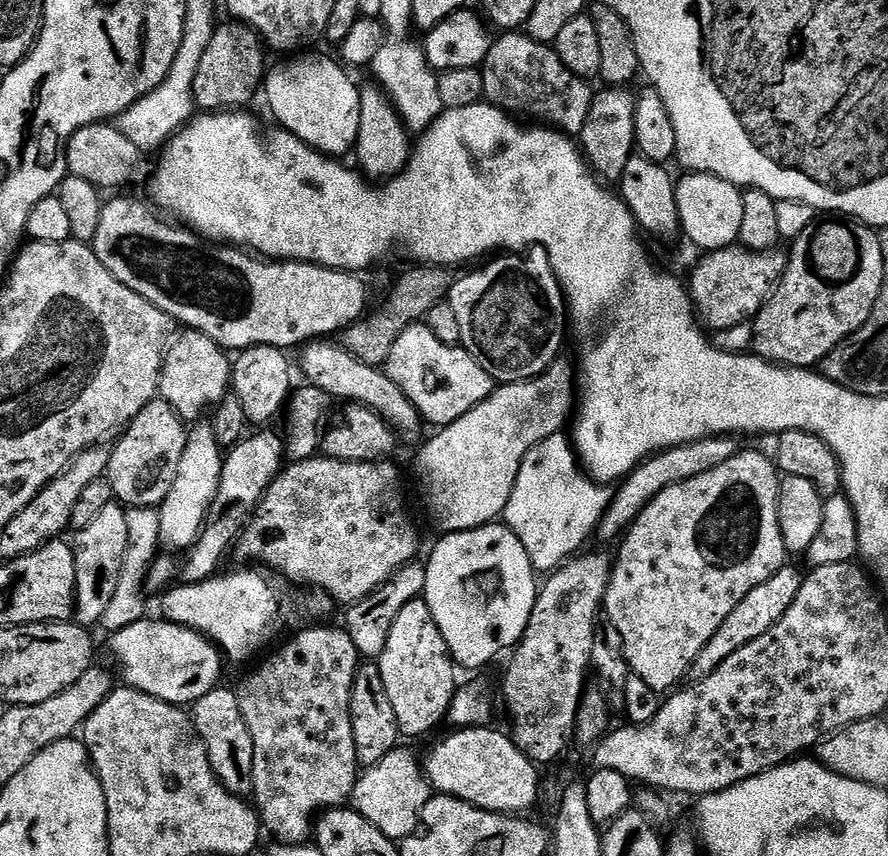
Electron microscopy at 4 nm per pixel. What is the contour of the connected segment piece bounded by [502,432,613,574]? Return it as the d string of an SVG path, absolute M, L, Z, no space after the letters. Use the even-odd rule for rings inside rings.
M559 432L544 439L523 459L519 467L518 478L515 479L514 490L507 500L507 508L503 514L505 525L522 542L527 556L535 571L546 574L555 571L561 564L574 556L591 534L599 527L600 520L612 501L613 491L607 486L592 480L581 468L579 459L571 441Z

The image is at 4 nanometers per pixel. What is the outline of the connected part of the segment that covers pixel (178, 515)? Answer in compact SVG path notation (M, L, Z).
M197 423L189 431L186 450L182 450L182 462L178 462L178 475L174 478L174 486L170 486L170 494L166 494L164 503L158 508L161 516L160 538L165 545L188 550L200 539L200 532L208 519L208 511L218 494L223 465L224 456L214 438L211 423Z

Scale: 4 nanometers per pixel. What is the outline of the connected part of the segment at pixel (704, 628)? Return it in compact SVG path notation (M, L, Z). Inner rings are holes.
M737 451L736 455L722 462L722 466L714 466L714 470L706 470L706 474L698 474L698 478L690 478L686 482L678 482L678 486L670 486L662 490L658 498L654 498L644 507L640 517L632 523L631 528L619 541L620 553L615 553L614 556L612 577L608 583L608 593L604 595L602 608L606 613L606 620L608 616L607 623L610 627L618 630L618 634L622 634L622 646L631 675L642 678L642 682L646 682L654 691L661 694L671 693L681 683L679 680L691 673L694 658L702 654L706 642L710 642L710 638L714 638L714 634L717 633L718 626L722 626L722 622L730 618L734 606L738 606L738 602L742 602L742 598L746 598L746 594L750 594L754 586L762 586L762 582L766 582L777 570L785 567L786 553L782 542L782 530L778 526L781 479L781 473L769 457L767 460L760 452Z

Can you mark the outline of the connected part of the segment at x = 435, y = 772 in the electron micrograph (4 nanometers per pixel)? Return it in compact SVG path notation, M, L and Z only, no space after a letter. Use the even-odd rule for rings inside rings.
M481 726L478 728L462 728L449 731L445 740L440 740L428 752L428 757L423 757L422 767L428 783L439 795L453 796L467 804L473 804L487 812L497 814L524 814L527 808L536 804L540 796L540 776L537 765L529 760L522 750L518 750L516 743L512 741L511 735L495 732L492 726Z

